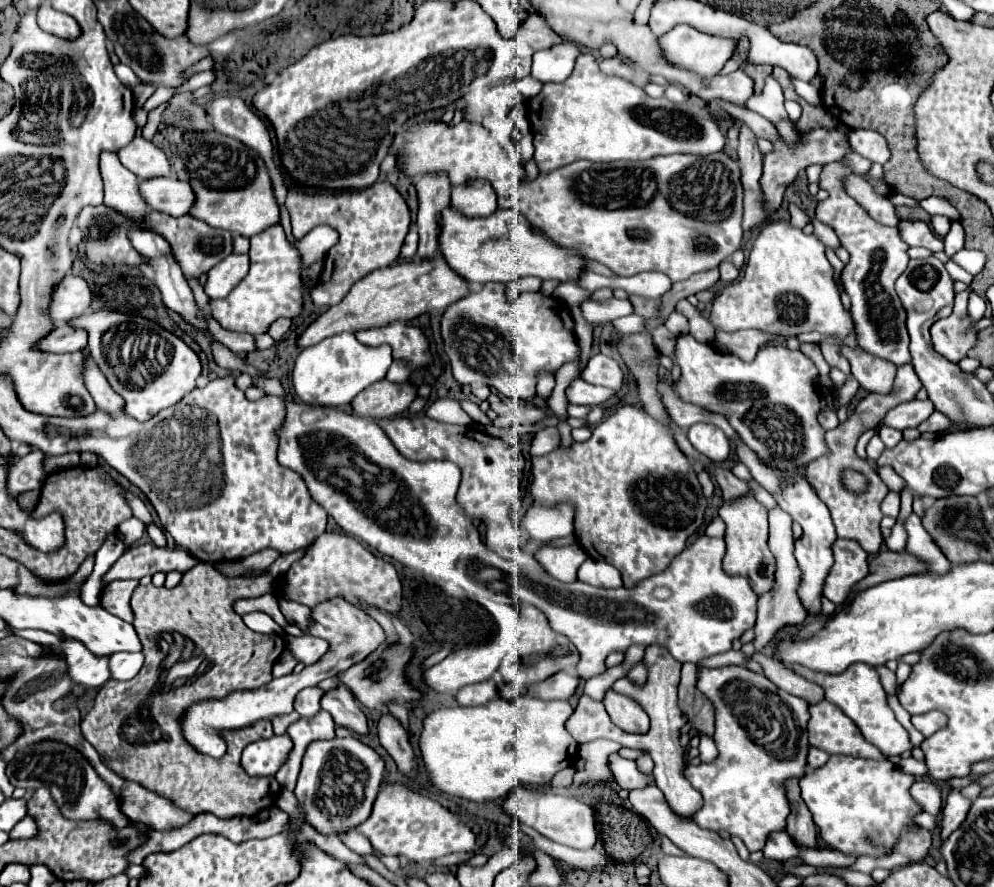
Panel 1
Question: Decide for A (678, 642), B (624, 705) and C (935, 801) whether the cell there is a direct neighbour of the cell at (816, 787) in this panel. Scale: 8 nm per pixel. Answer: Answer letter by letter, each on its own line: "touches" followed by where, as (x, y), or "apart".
A: apart
B: apart
C: touches (914, 797)

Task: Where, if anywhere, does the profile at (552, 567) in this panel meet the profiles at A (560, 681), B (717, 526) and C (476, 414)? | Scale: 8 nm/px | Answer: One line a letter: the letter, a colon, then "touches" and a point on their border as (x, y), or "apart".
A: apart
B: apart
C: apart

